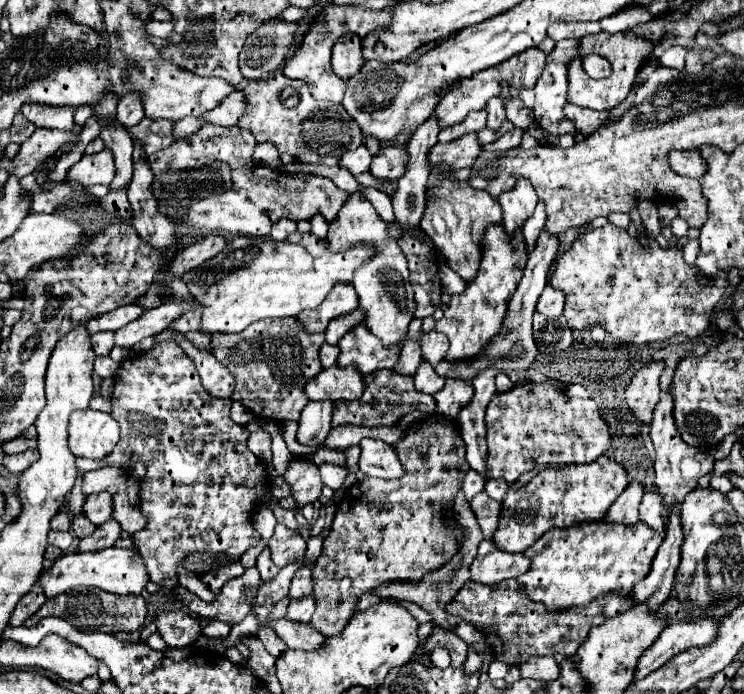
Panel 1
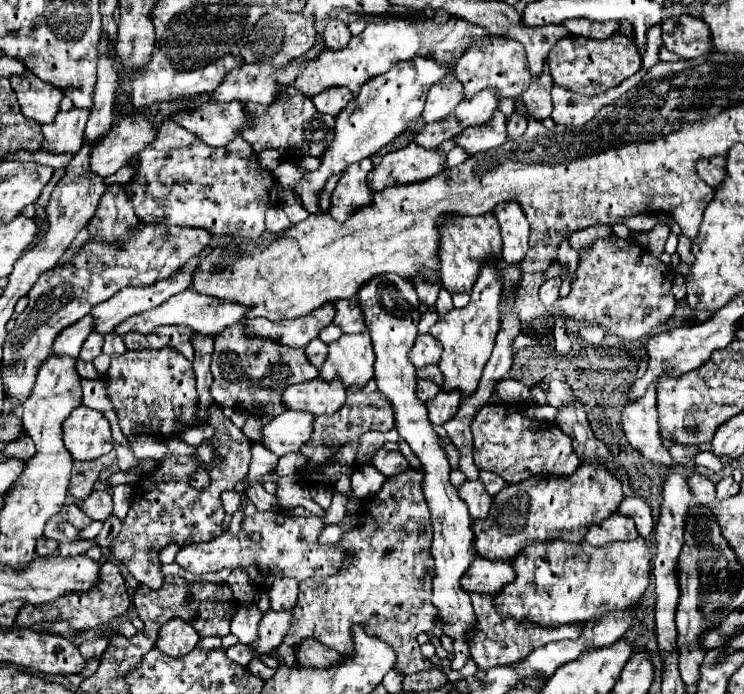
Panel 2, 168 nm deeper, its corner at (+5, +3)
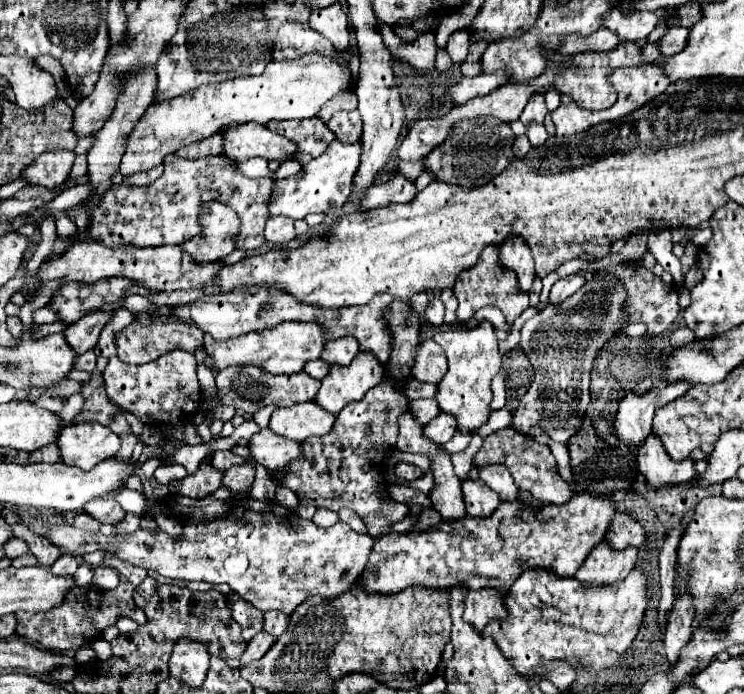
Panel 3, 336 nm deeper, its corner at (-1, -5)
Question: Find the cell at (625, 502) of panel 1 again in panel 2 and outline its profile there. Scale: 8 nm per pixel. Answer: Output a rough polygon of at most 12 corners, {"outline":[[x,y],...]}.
{"outline":[[618,513],[592,525],[586,543],[602,547],[638,537],[634,521]]}

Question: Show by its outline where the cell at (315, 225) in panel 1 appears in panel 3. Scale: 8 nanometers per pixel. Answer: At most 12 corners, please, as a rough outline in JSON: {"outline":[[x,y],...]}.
{"outline":[[332,141],[272,187],[270,215],[342,207],[362,143]]}

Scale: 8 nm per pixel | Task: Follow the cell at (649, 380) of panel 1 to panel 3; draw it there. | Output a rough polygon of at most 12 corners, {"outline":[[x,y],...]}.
{"outline":[[656,433],[640,445],[638,469],[652,489],[694,479],[694,461],[672,461]]}

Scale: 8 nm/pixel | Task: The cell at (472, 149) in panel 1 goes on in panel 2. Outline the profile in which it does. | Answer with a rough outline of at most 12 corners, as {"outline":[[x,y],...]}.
{"outline":[[414,143],[384,155],[372,191],[426,181],[444,155]]}

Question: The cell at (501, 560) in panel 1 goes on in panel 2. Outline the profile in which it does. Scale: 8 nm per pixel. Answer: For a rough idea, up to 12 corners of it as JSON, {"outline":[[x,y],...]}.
{"outline":[[476,557],[460,585],[468,593],[496,595],[510,581],[510,561]]}

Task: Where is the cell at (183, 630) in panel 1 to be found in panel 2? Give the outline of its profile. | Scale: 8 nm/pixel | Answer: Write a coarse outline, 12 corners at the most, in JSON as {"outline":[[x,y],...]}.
{"outline":[[184,619],[160,627],[156,647],[184,657],[200,637]]}

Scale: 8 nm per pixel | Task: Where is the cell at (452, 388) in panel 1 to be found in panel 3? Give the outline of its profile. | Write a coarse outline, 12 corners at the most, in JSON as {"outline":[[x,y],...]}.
{"outline":[[440,413],[424,435],[444,445],[456,431],[456,417]]}

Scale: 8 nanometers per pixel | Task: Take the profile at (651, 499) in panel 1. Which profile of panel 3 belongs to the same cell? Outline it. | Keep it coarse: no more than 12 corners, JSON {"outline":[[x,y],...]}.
{"outline":[[630,511],[616,513],[606,533],[614,549],[640,547],[648,541]]}

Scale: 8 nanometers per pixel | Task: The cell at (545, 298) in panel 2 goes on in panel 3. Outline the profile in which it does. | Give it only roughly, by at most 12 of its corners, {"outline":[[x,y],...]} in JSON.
{"outline":[[570,275],[552,285],[548,303],[560,305],[572,297],[584,277]]}

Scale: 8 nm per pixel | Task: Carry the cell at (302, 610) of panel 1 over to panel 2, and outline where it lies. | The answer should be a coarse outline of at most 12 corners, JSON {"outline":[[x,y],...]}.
{"outline":[[266,611],[254,653],[270,653],[290,627],[290,611]]}

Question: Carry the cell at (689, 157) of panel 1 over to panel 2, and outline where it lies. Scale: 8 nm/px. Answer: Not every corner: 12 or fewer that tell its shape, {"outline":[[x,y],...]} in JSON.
{"outline":[[724,157],[696,163],[698,175],[718,187],[726,177]]}

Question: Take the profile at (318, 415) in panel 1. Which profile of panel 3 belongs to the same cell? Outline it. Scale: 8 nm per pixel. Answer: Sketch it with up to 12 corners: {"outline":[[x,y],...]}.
{"outline":[[264,429],[250,439],[254,459],[276,471],[300,457],[300,441]]}

